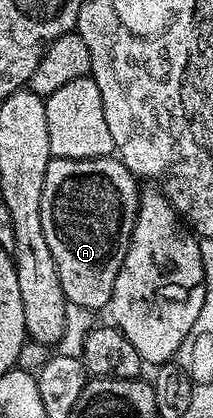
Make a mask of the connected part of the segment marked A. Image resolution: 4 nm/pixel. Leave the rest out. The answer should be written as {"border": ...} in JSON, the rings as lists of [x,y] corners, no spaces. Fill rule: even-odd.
{"border":[[[57,156],[46,166],[46,182],[42,182],[42,231],[50,245],[50,254],[58,266],[58,278],[62,282],[64,299],[74,306],[107,309],[112,303],[114,278],[122,270],[122,262],[128,253],[130,238],[134,230],[136,212],[140,209],[141,185],[137,177],[119,158],[99,156],[75,160]]]}

